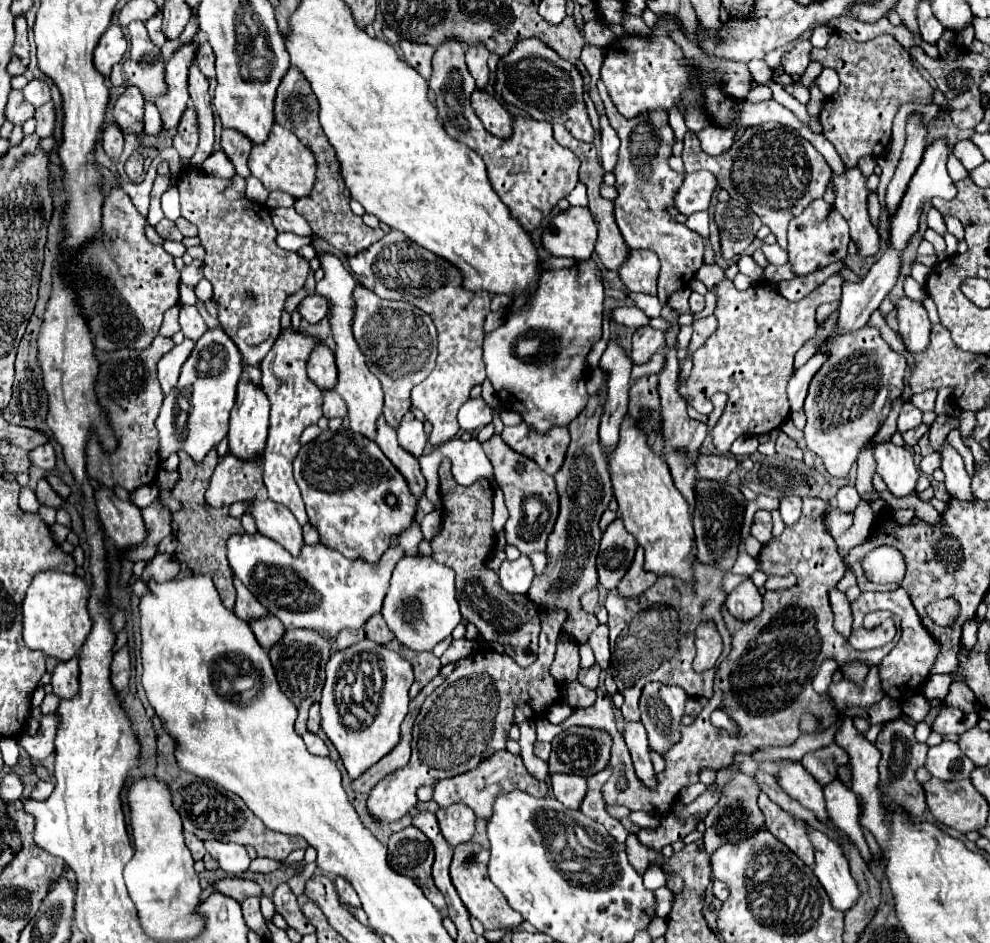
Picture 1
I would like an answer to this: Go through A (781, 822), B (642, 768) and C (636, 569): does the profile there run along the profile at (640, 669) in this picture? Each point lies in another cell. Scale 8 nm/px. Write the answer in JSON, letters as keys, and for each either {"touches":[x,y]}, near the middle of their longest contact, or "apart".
{"A":"apart","B":{"touches":[632,719]},"C":{"touches":[636,596]}}

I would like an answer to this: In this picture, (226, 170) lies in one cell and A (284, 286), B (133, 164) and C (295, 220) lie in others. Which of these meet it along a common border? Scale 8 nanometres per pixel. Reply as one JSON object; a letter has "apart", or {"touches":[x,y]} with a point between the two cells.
{"A":{"touches":[214,175]},"B":"apart","C":"apart"}

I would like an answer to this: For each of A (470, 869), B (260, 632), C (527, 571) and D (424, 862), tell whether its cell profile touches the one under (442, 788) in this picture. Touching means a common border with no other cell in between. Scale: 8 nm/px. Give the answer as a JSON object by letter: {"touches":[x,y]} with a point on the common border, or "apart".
{"A":"apart","B":"apart","C":"apart","D":"apart"}

